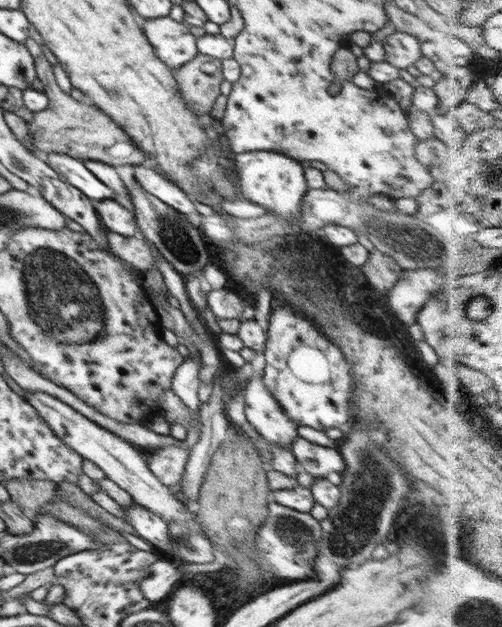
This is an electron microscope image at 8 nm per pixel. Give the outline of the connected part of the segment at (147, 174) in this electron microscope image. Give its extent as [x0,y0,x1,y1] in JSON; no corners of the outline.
[133,164,200,226]

